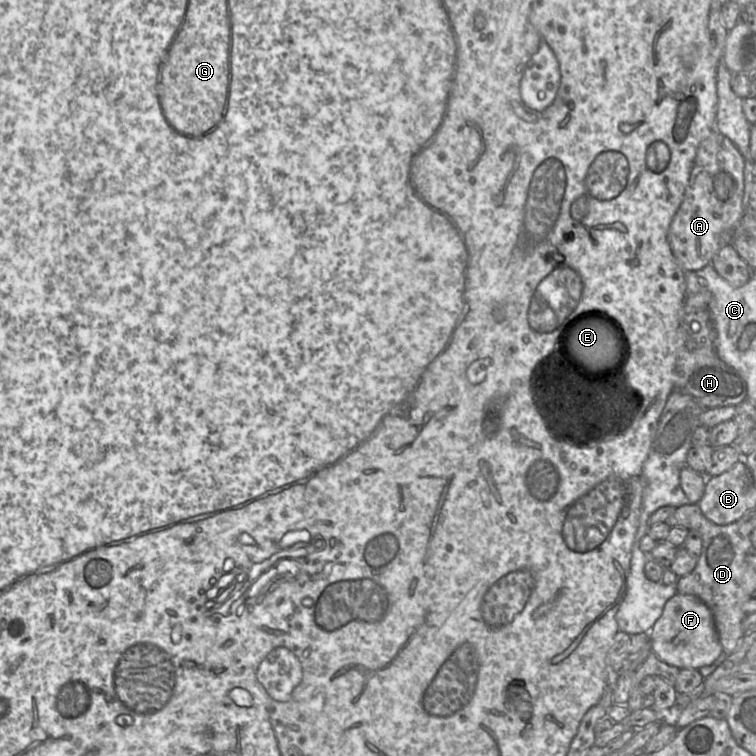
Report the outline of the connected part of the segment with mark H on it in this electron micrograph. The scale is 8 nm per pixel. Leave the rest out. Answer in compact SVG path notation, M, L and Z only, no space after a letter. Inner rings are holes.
M709 291L686 297L681 312L681 346L674 373L674 390L690 395L703 410L736 407L747 399L747 386L743 378L716 353L716 330L709 310L711 301Z

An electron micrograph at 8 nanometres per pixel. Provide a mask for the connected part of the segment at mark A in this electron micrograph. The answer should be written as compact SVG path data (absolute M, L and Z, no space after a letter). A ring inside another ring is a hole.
M716 129L704 138L697 149L683 200L668 229L668 242L679 266L685 272L702 269L725 245L731 244L734 230L743 215L744 159L734 143Z

